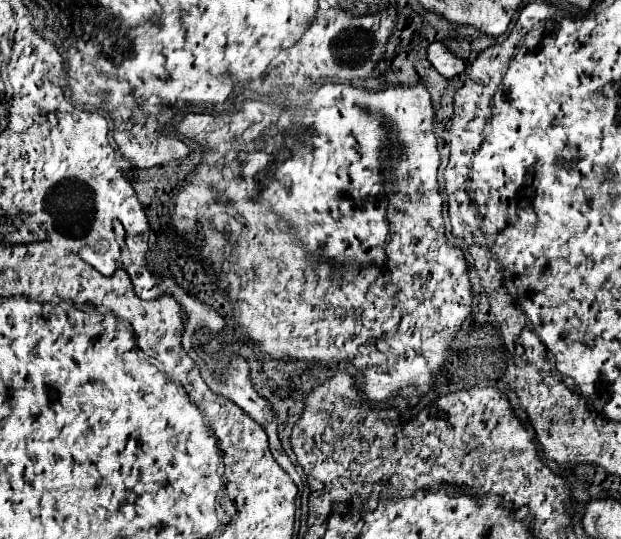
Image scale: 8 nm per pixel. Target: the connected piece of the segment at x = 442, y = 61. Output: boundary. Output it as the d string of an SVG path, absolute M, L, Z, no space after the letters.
M432 43L428 47L428 61L434 65L434 69L446 77L446 79L452 79L456 75L460 75L464 71L464 61L454 57L442 43Z

